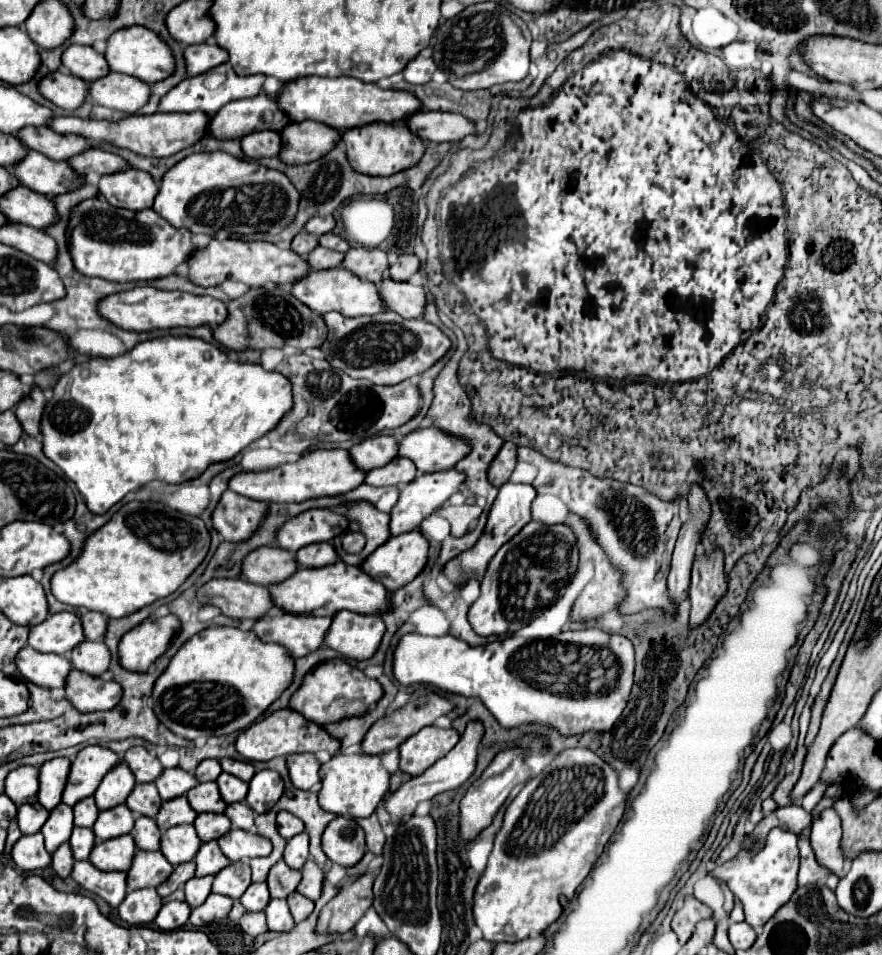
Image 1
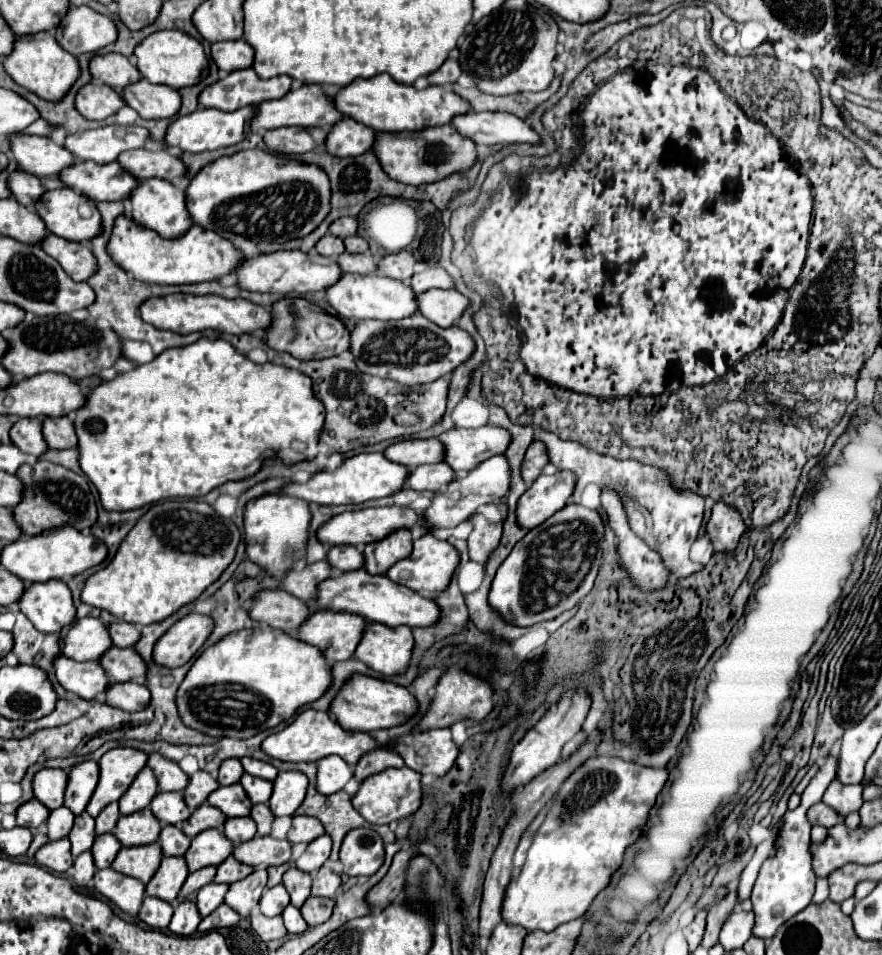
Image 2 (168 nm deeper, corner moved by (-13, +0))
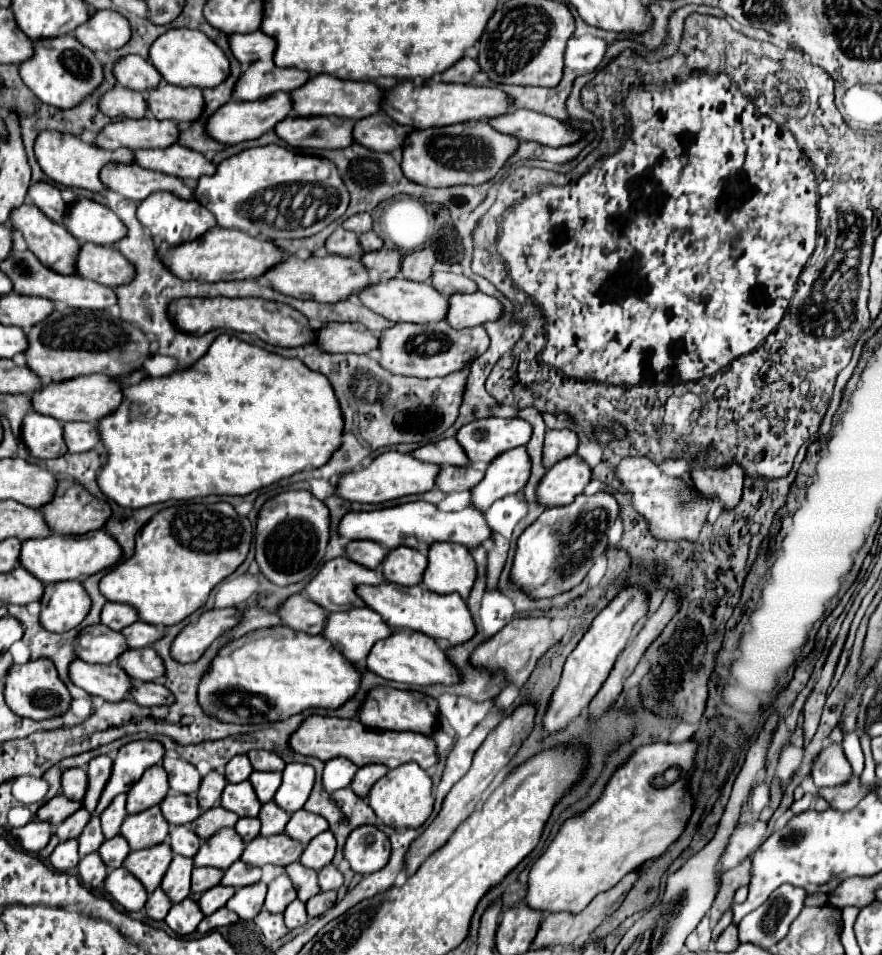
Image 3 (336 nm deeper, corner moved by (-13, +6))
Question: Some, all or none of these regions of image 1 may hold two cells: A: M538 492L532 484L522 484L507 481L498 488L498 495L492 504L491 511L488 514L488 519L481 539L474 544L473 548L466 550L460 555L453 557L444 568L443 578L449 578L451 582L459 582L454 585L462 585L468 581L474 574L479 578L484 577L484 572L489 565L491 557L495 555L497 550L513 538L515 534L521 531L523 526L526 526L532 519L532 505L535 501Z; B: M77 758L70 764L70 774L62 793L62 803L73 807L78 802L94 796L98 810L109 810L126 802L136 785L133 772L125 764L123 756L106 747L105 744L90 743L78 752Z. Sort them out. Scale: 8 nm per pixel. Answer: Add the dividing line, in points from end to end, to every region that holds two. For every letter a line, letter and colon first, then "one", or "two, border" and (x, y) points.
A: one
B: two, border (123, 760), (119, 761), (102, 778), (94, 795)

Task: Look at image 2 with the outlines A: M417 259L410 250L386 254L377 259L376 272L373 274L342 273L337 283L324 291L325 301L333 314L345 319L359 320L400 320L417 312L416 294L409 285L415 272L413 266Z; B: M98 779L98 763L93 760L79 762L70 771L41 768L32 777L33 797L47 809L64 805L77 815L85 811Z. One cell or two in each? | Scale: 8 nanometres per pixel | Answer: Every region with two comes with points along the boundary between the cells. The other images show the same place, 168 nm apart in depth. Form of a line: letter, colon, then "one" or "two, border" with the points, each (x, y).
A: two, border (375, 272), (392, 277), (408, 283)
B: two, border (67, 771), (62, 797), (63, 804)

